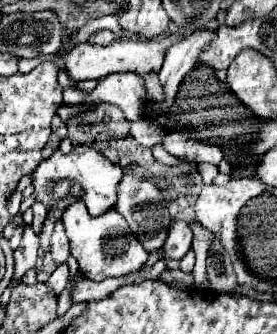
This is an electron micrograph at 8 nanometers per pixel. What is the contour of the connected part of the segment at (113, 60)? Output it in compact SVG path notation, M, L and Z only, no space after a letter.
M169 34L165 38L153 38L153 40L147 40L147 42L115 40L109 46L97 46L97 44L85 42L85 44L77 44L67 54L63 54L61 56L61 66L73 82L101 80L101 78L105 78L109 74L117 74L117 72L135 72L135 74L145 78L147 74L157 74L161 70L165 52L181 40L183 40L183 34Z

